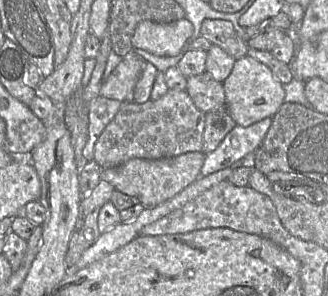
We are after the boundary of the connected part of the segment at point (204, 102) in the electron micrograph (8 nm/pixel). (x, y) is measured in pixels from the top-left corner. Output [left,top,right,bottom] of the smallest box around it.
[185,72,226,113]

